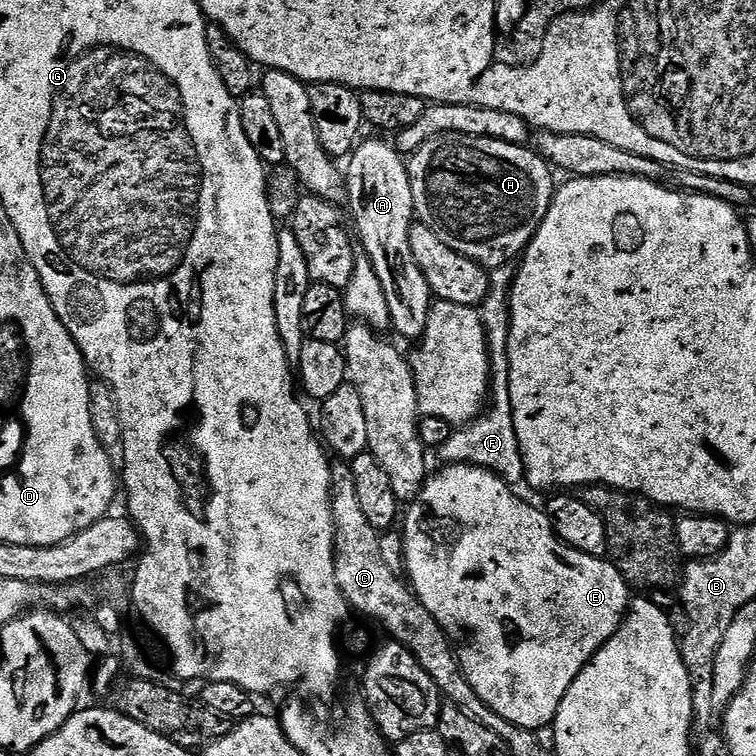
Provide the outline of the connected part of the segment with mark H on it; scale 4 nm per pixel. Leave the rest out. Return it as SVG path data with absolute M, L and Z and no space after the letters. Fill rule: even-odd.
M455 134L451 136L436 136L430 142L423 144L418 151L411 153L407 166L408 177L410 178L410 190L414 190L415 219L419 223L426 225L434 234L438 234L438 238L442 238L442 242L446 246L450 246L450 250L454 250L471 260L477 260L483 268L489 270L500 267L504 263L515 261L523 253L528 243L534 238L538 226L542 226L542 222L552 205L554 195L554 183L552 184L553 169L547 160L540 157L539 152L523 144L511 144L510 142L502 142L501 140L478 138L477 136L457 136Z

